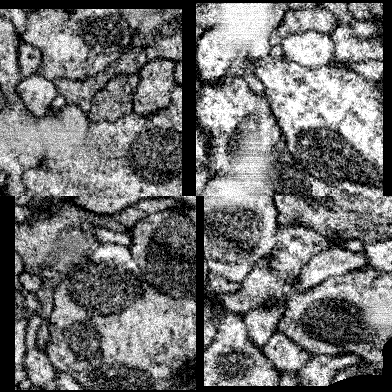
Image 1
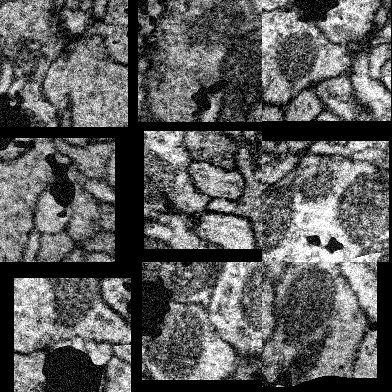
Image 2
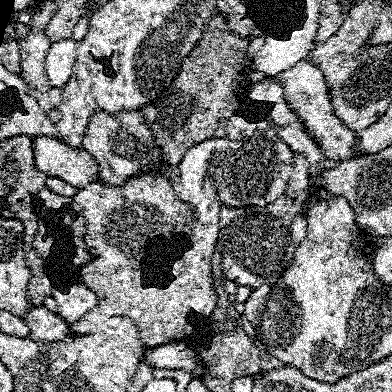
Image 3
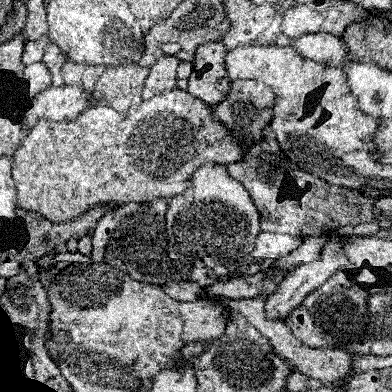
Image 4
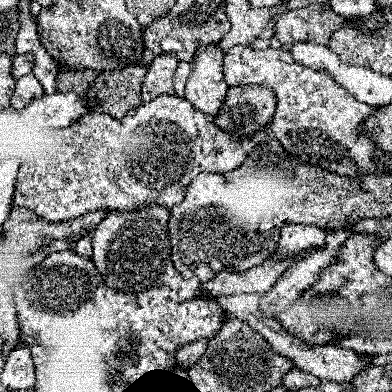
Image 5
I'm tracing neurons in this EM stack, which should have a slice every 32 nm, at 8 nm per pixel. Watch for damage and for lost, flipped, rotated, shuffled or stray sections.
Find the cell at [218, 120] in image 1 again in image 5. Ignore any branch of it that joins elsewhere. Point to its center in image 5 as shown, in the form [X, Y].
[248, 109]

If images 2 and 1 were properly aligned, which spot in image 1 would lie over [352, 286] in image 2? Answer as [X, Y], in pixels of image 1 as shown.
[319, 283]

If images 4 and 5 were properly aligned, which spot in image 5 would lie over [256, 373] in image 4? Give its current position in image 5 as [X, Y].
[252, 373]

